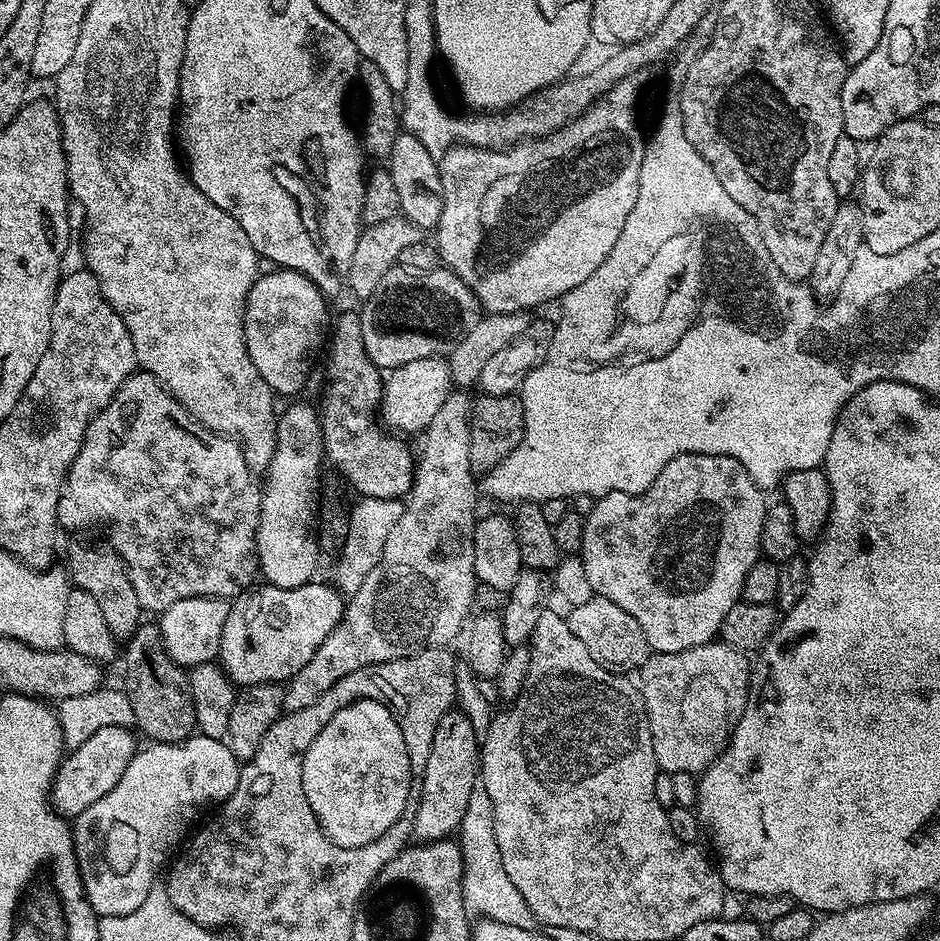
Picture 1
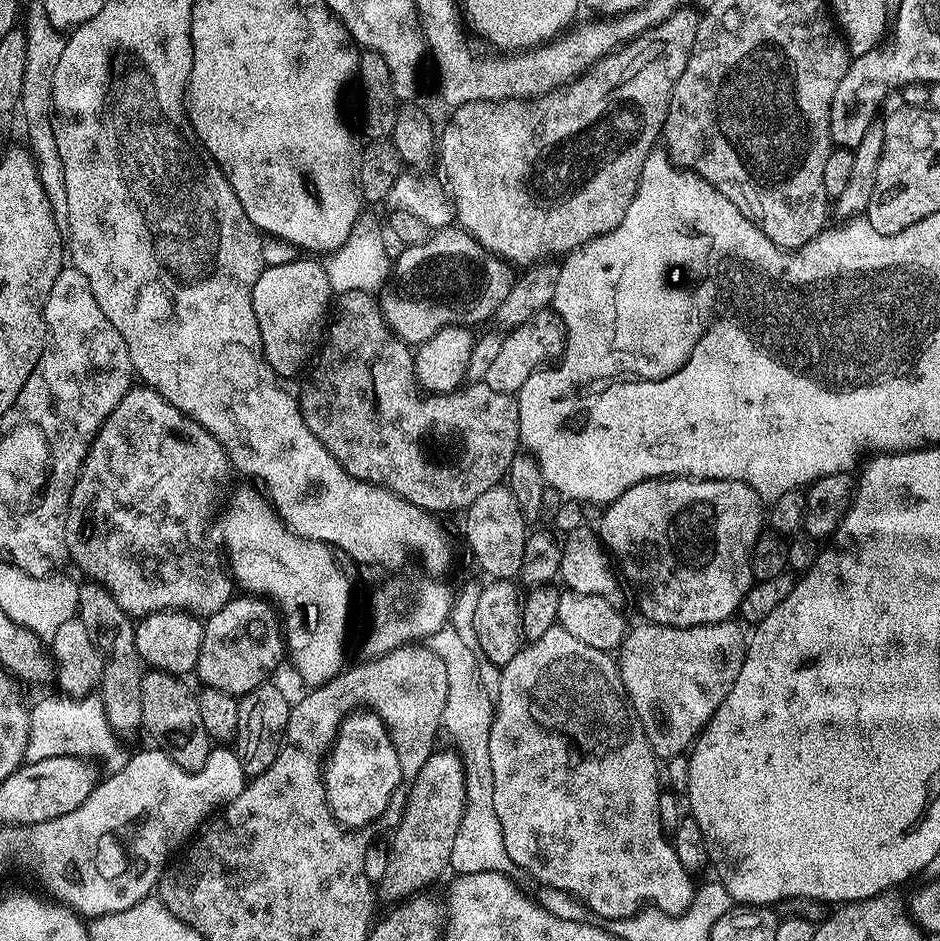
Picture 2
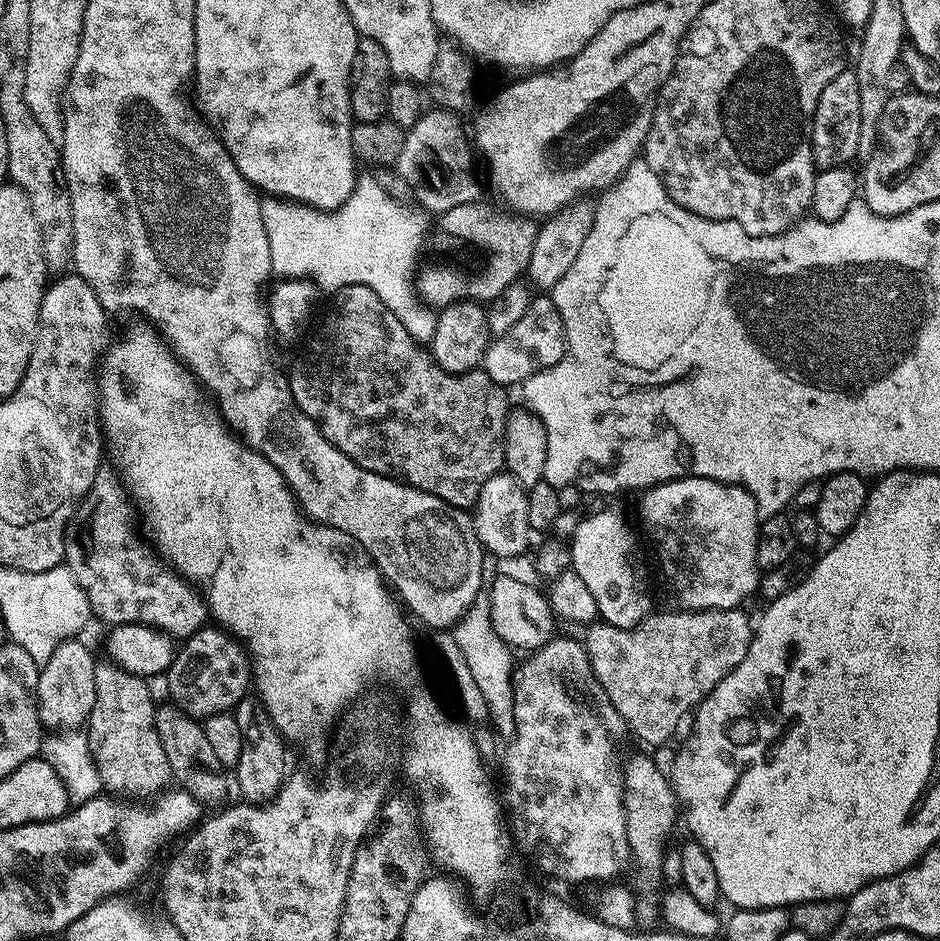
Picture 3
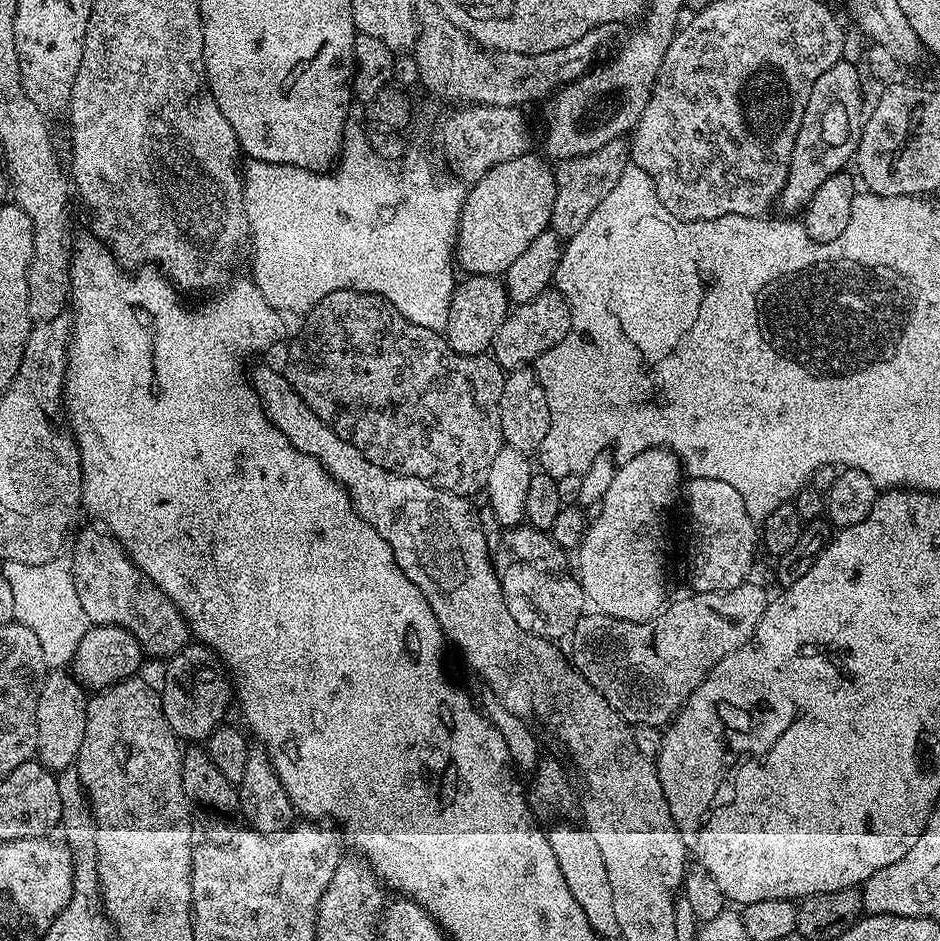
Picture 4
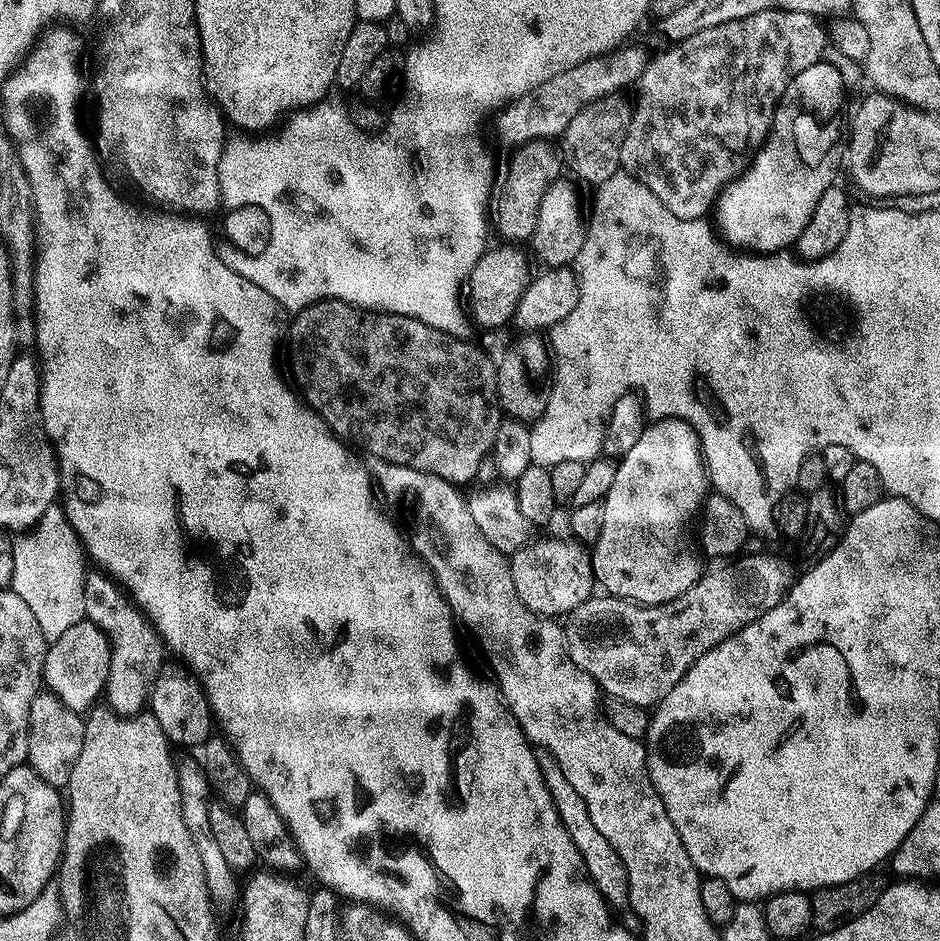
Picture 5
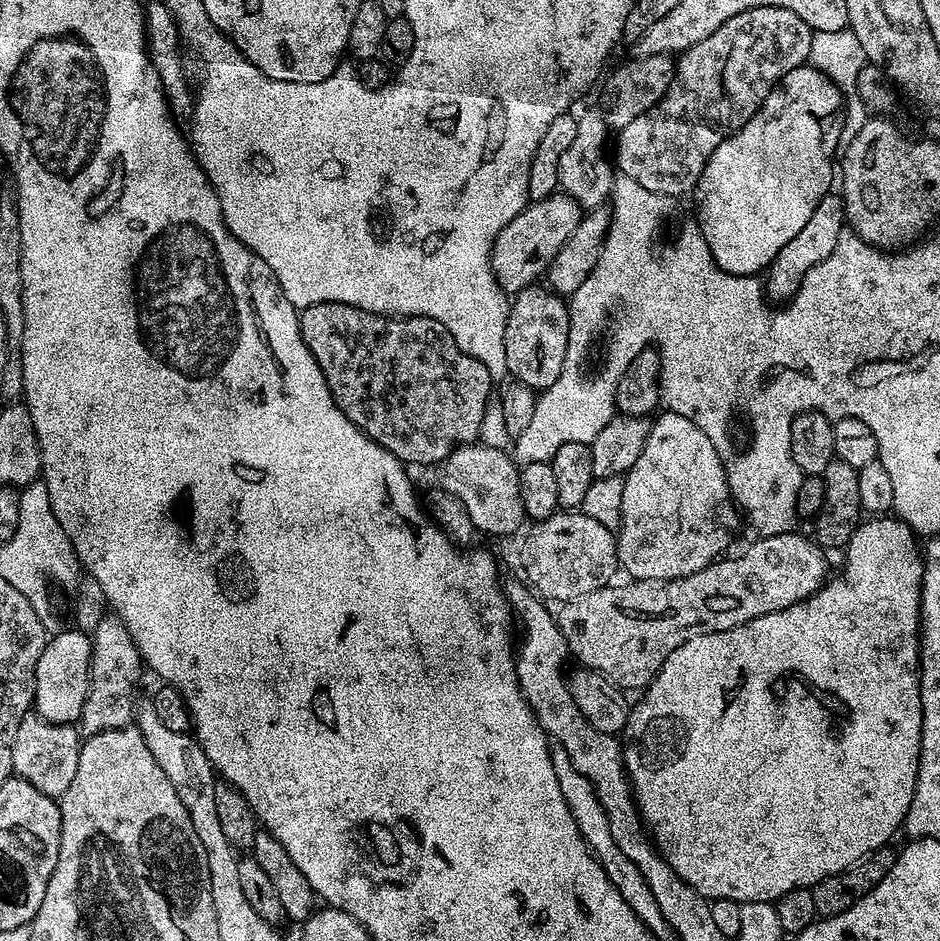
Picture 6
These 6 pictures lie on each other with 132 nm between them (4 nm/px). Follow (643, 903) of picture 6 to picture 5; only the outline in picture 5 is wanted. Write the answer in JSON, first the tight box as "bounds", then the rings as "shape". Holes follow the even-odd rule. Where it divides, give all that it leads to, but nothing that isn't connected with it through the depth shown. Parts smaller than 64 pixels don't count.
{"bounds":[535,748,629,909],"shape":[[[536,748],[535,754],[538,766],[542,770],[542,778],[550,790],[552,801],[560,815],[560,821],[566,826],[566,830],[570,834],[574,846],[578,846],[580,857],[584,859],[584,871],[588,879],[604,895],[604,899],[608,901],[613,909],[627,909],[629,907],[628,884],[622,859],[614,852],[613,846],[610,846],[609,842],[606,842],[606,838],[598,832],[597,827],[590,820],[590,813],[586,808],[586,802],[574,790],[573,785],[569,783],[569,779],[562,774],[562,769],[554,754],[544,748]]]}

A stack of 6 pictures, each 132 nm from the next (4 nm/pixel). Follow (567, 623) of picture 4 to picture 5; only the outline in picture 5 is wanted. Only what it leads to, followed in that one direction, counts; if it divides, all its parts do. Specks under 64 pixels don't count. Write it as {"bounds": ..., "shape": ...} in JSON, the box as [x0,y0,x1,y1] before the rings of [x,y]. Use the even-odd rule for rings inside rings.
{"bounds":[511,538,593,617],"shape":[[[536,538],[511,553],[514,590],[518,590],[518,598],[522,598],[527,608],[539,616],[567,617],[593,595],[592,553],[584,544],[572,538],[567,539],[539,540]]]}

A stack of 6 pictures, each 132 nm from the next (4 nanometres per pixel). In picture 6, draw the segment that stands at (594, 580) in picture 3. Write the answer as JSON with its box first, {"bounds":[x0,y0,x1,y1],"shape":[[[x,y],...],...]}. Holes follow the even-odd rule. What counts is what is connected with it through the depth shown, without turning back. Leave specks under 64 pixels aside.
{"bounds":[616,410,742,580],"shape":[[[664,410],[655,417],[652,430],[646,438],[646,446],[642,446],[642,454],[638,454],[638,462],[634,462],[634,466],[624,476],[624,489],[620,503],[620,527],[618,529],[616,552],[619,567],[623,571],[625,568],[632,580],[677,580],[702,570],[713,560],[723,557],[729,551],[727,548],[731,546],[732,539],[735,538],[736,531],[740,528],[742,516],[733,501],[731,492],[728,490],[725,461],[720,461],[720,452],[712,444],[715,444],[713,437],[707,436],[701,428],[694,426],[694,422],[690,422],[690,418],[682,418],[682,414]]]}

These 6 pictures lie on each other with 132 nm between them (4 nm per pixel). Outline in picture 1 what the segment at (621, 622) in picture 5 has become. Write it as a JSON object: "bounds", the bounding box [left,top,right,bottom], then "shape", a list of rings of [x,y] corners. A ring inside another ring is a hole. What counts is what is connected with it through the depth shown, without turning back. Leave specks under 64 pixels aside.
{"bounds":[638,642,750,774],"shape":[[[723,642],[696,644],[692,648],[656,650],[638,669],[638,687],[644,699],[648,725],[652,731],[656,766],[659,771],[679,774],[696,772],[703,774],[710,765],[721,759],[724,749],[738,726],[748,701],[750,660],[743,652]]]}

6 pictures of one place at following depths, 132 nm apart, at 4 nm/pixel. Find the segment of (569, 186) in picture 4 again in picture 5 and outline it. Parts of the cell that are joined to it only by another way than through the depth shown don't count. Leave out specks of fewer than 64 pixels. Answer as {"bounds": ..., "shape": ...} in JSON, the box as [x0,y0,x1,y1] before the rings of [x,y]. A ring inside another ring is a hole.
{"bounds":[562,95,634,186],"shape":[[[608,95],[586,105],[574,116],[570,126],[566,126],[564,131],[562,143],[564,143],[563,151],[566,153],[567,163],[569,160],[577,174],[584,180],[590,180],[594,186],[606,182],[610,174],[621,171],[622,138],[626,138],[626,130],[630,130],[634,107],[633,101],[627,100],[624,96],[626,95]]]}

